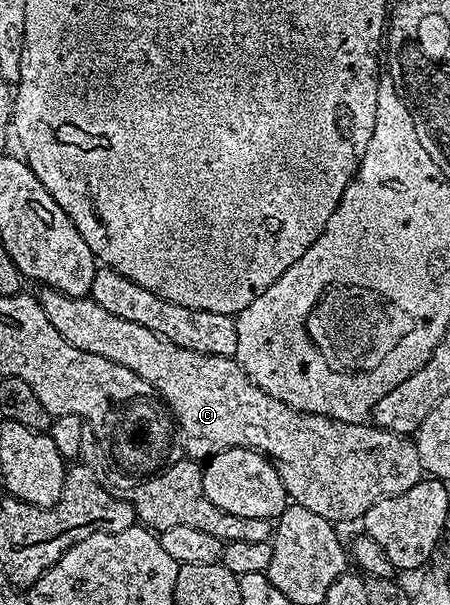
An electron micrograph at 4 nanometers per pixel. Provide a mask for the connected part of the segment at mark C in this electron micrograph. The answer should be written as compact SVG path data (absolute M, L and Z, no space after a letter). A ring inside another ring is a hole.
M46 288L40 289L40 291L38 291L37 297L41 308L45 312L45 316L49 316L49 324L53 324L53 328L57 328L57 332L61 337L69 340L69 344L73 344L73 348L81 348L81 352L91 352L93 356L105 356L105 360L113 360L113 364L123 364L125 368L129 368L129 372L135 372L137 376L141 376L141 380L145 380L148 385L155 389L156 394L163 399L168 411L173 415L178 429L181 431L181 446L182 449L183 446L187 449L186 457L188 459L206 460L213 454L219 454L223 450L228 450L231 446L246 446L259 451L260 454L266 454L268 458L277 463L275 471L277 472L277 476L281 476L281 484L285 484L285 492L288 499L296 506L309 508L309 512L317 512L317 516L329 520L332 524L351 522L354 518L355 521L362 519L363 514L369 512L369 508L377 500L388 498L389 496L397 496L401 492L409 492L409 488L413 488L413 484L417 484L424 477L425 471L421 464L421 456L417 456L417 448L410 437L402 434L394 434L374 424L342 422L341 420L333 420L325 416L306 414L300 410L294 410L293 408L289 408L289 404L281 404L281 400L273 400L273 396L261 392L261 388L257 388L257 384L251 382L246 372L239 367L239 363L234 358L189 352L177 344L173 344L168 338L162 338L157 332L153 332L149 328L141 328L141 324L133 324L131 320L121 320L121 316L113 316L113 312L105 312L105 308L101 308L101 304L97 304L90 296L74 298L73 296L65 296L61 292Z

